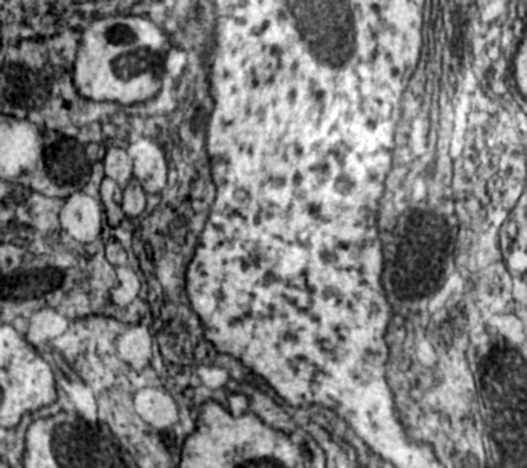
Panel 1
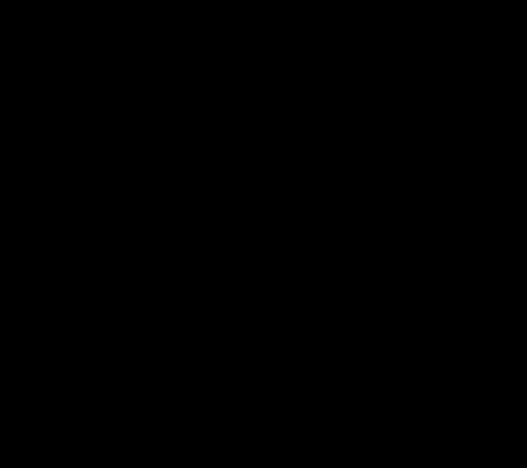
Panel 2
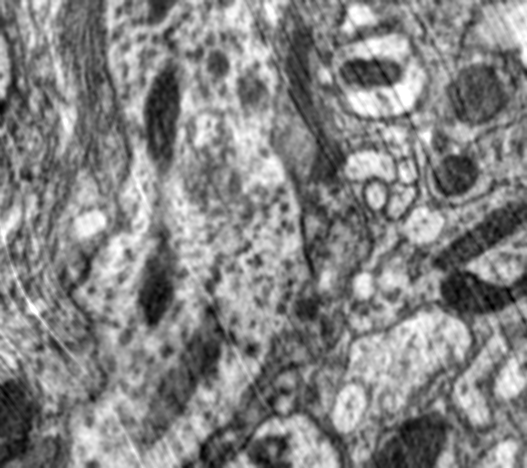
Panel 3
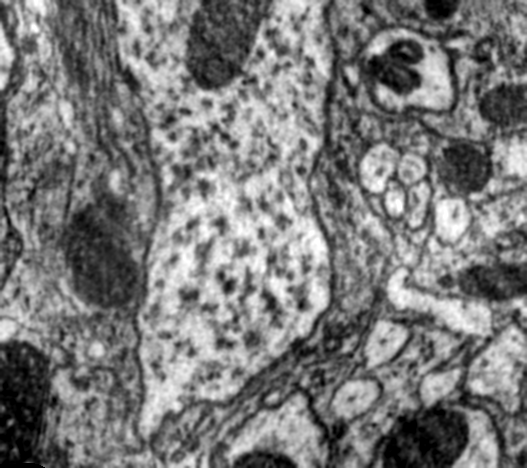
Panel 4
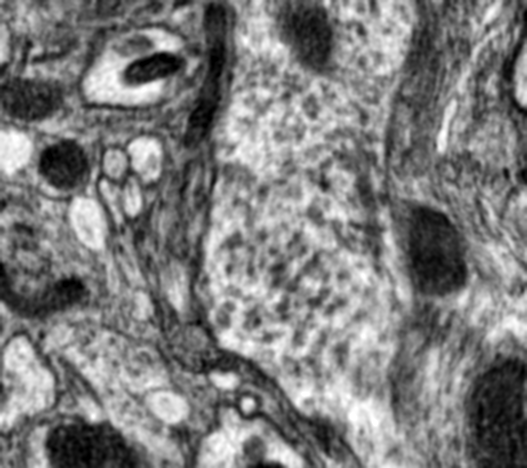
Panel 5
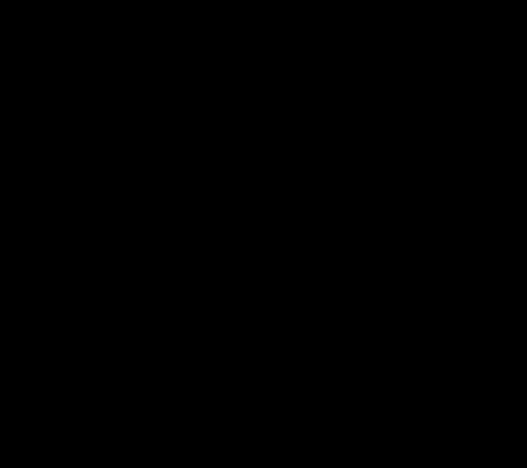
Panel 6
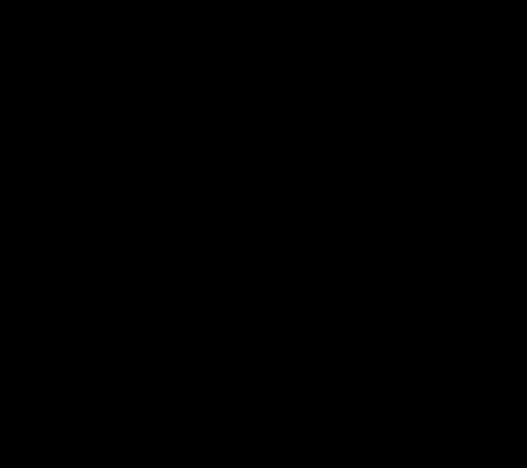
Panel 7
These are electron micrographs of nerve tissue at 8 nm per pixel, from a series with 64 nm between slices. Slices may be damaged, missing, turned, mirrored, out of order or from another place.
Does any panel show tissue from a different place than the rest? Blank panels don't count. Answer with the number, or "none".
none

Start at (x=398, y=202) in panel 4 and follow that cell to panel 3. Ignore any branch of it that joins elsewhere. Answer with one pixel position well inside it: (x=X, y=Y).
(x=375, y=193)

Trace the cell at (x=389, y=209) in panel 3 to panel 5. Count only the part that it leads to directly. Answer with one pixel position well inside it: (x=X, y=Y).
(x=111, y=194)

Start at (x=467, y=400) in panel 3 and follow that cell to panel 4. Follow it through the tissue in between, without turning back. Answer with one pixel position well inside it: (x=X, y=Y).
(x=496, y=373)

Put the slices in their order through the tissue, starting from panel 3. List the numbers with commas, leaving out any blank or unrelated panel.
3, 5, 1, 4

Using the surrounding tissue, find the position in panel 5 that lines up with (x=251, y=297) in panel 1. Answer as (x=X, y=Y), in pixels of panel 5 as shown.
(x=259, y=302)

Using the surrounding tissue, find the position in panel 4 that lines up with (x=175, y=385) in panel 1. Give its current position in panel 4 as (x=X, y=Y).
(x=333, y=376)

